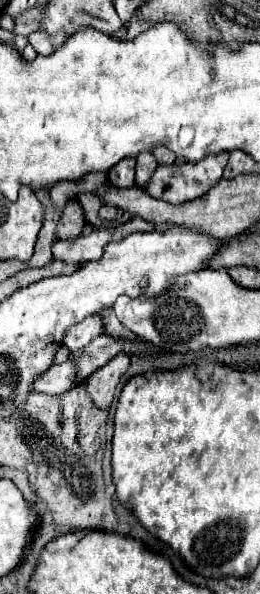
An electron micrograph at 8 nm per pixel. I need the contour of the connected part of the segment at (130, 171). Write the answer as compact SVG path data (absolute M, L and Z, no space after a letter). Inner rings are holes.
M134 158L120 160L108 174L110 182L118 188L132 188L134 186L134 166L136 166Z

